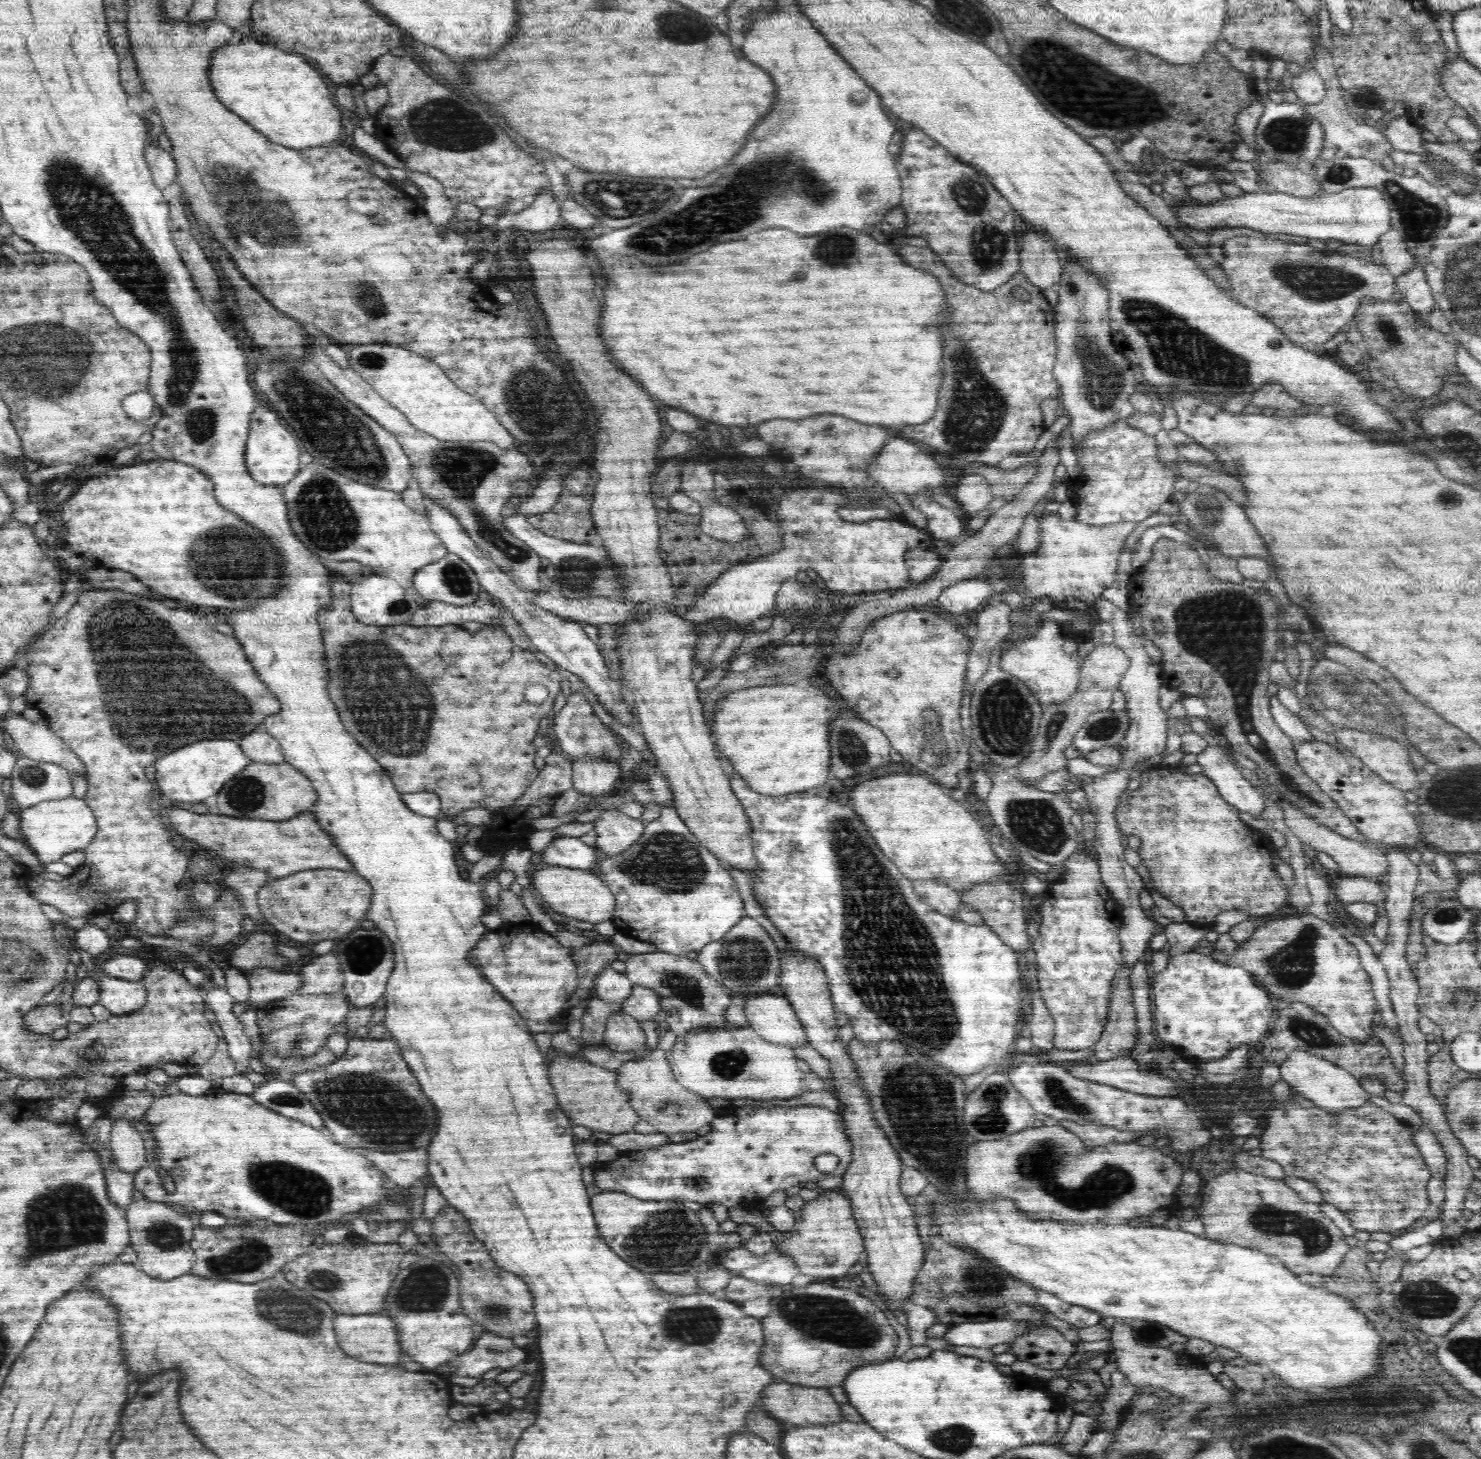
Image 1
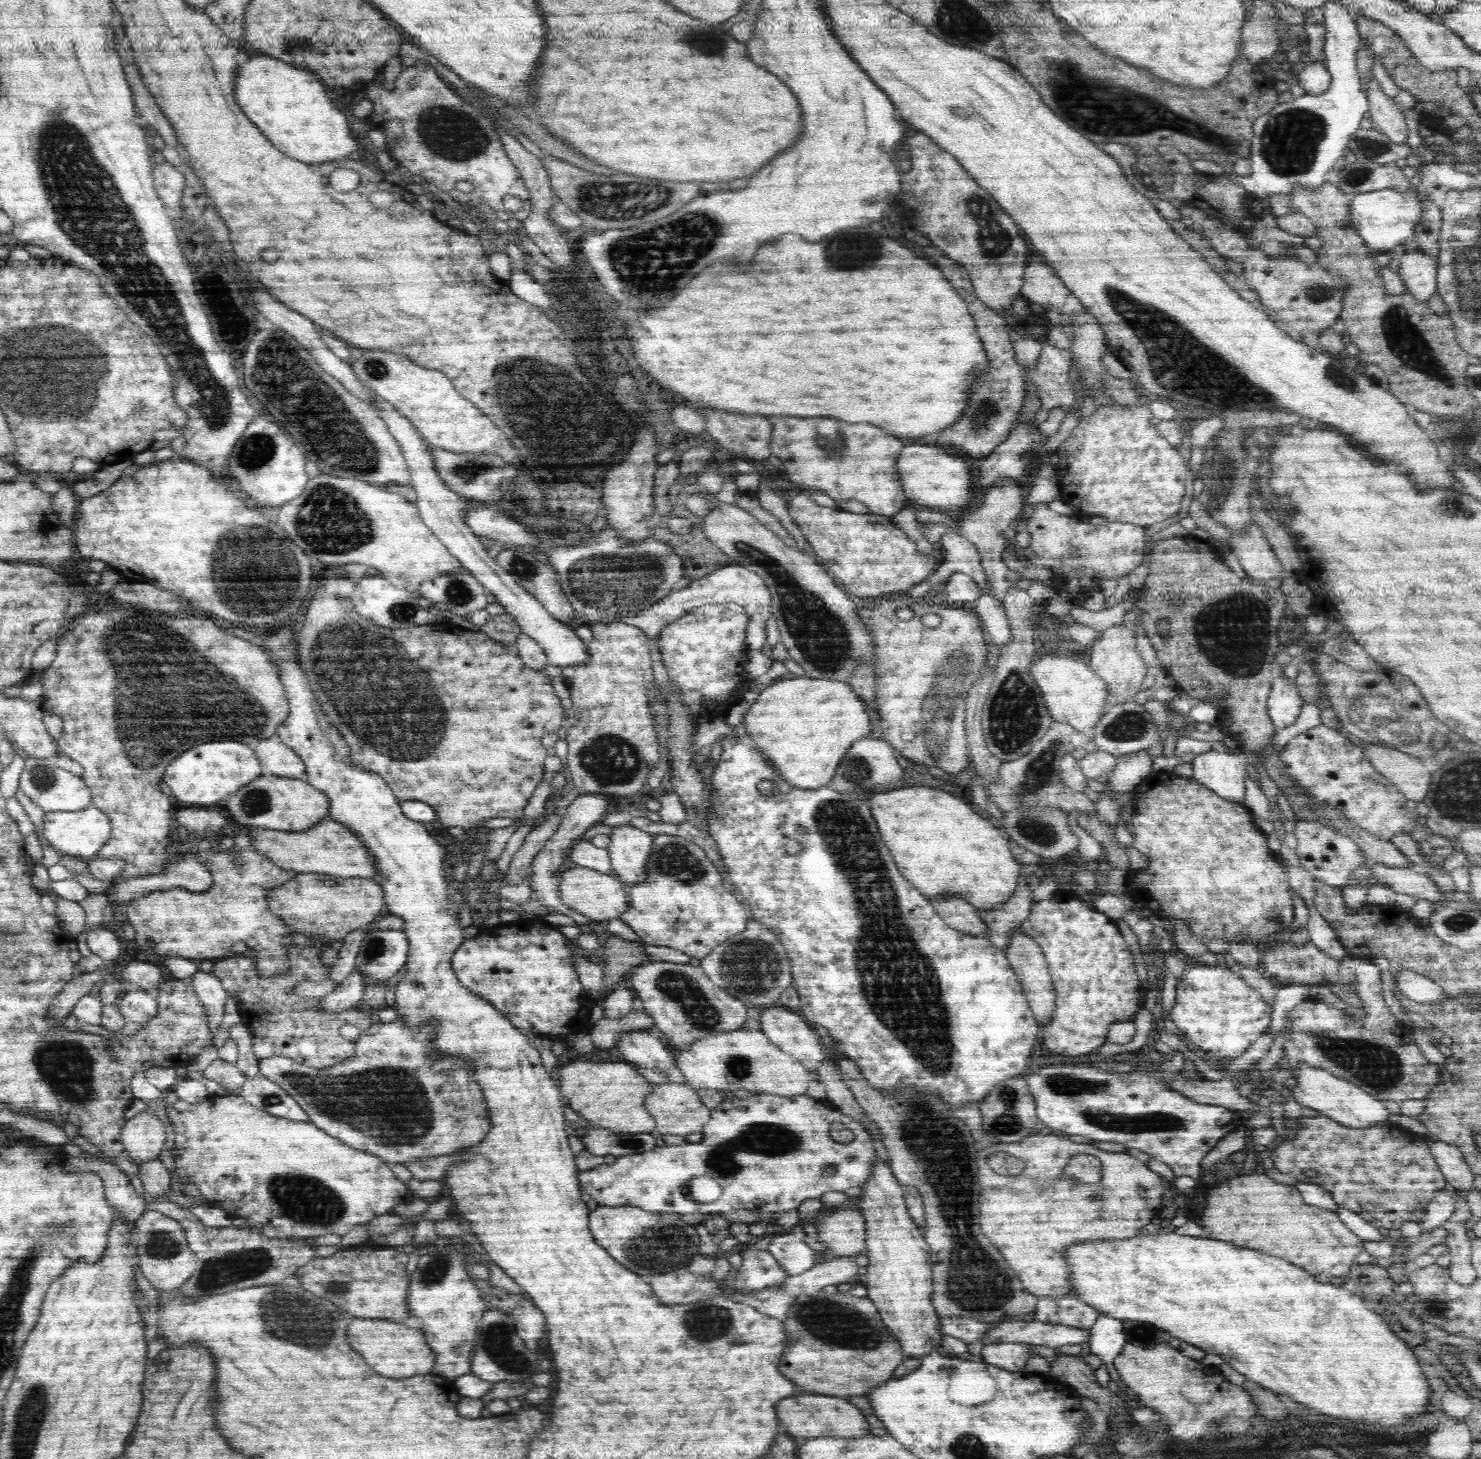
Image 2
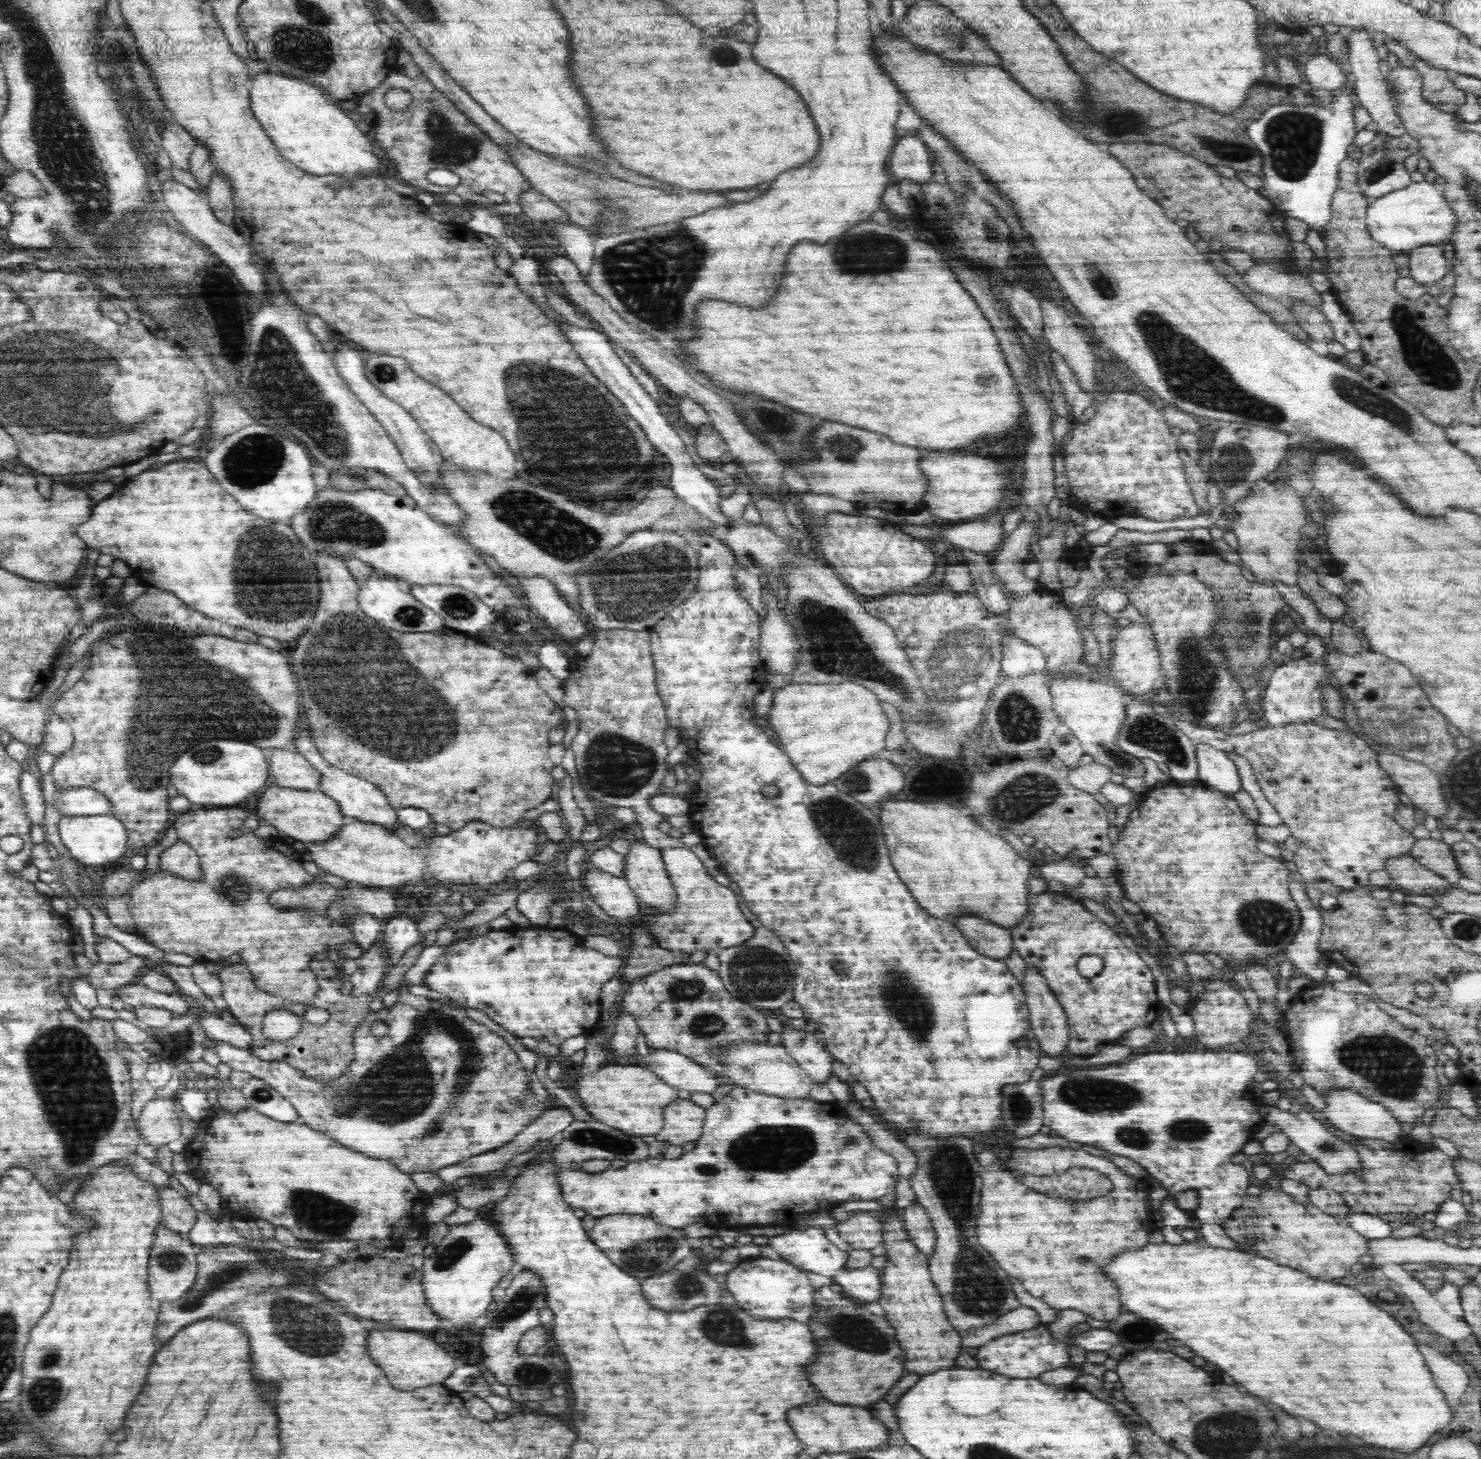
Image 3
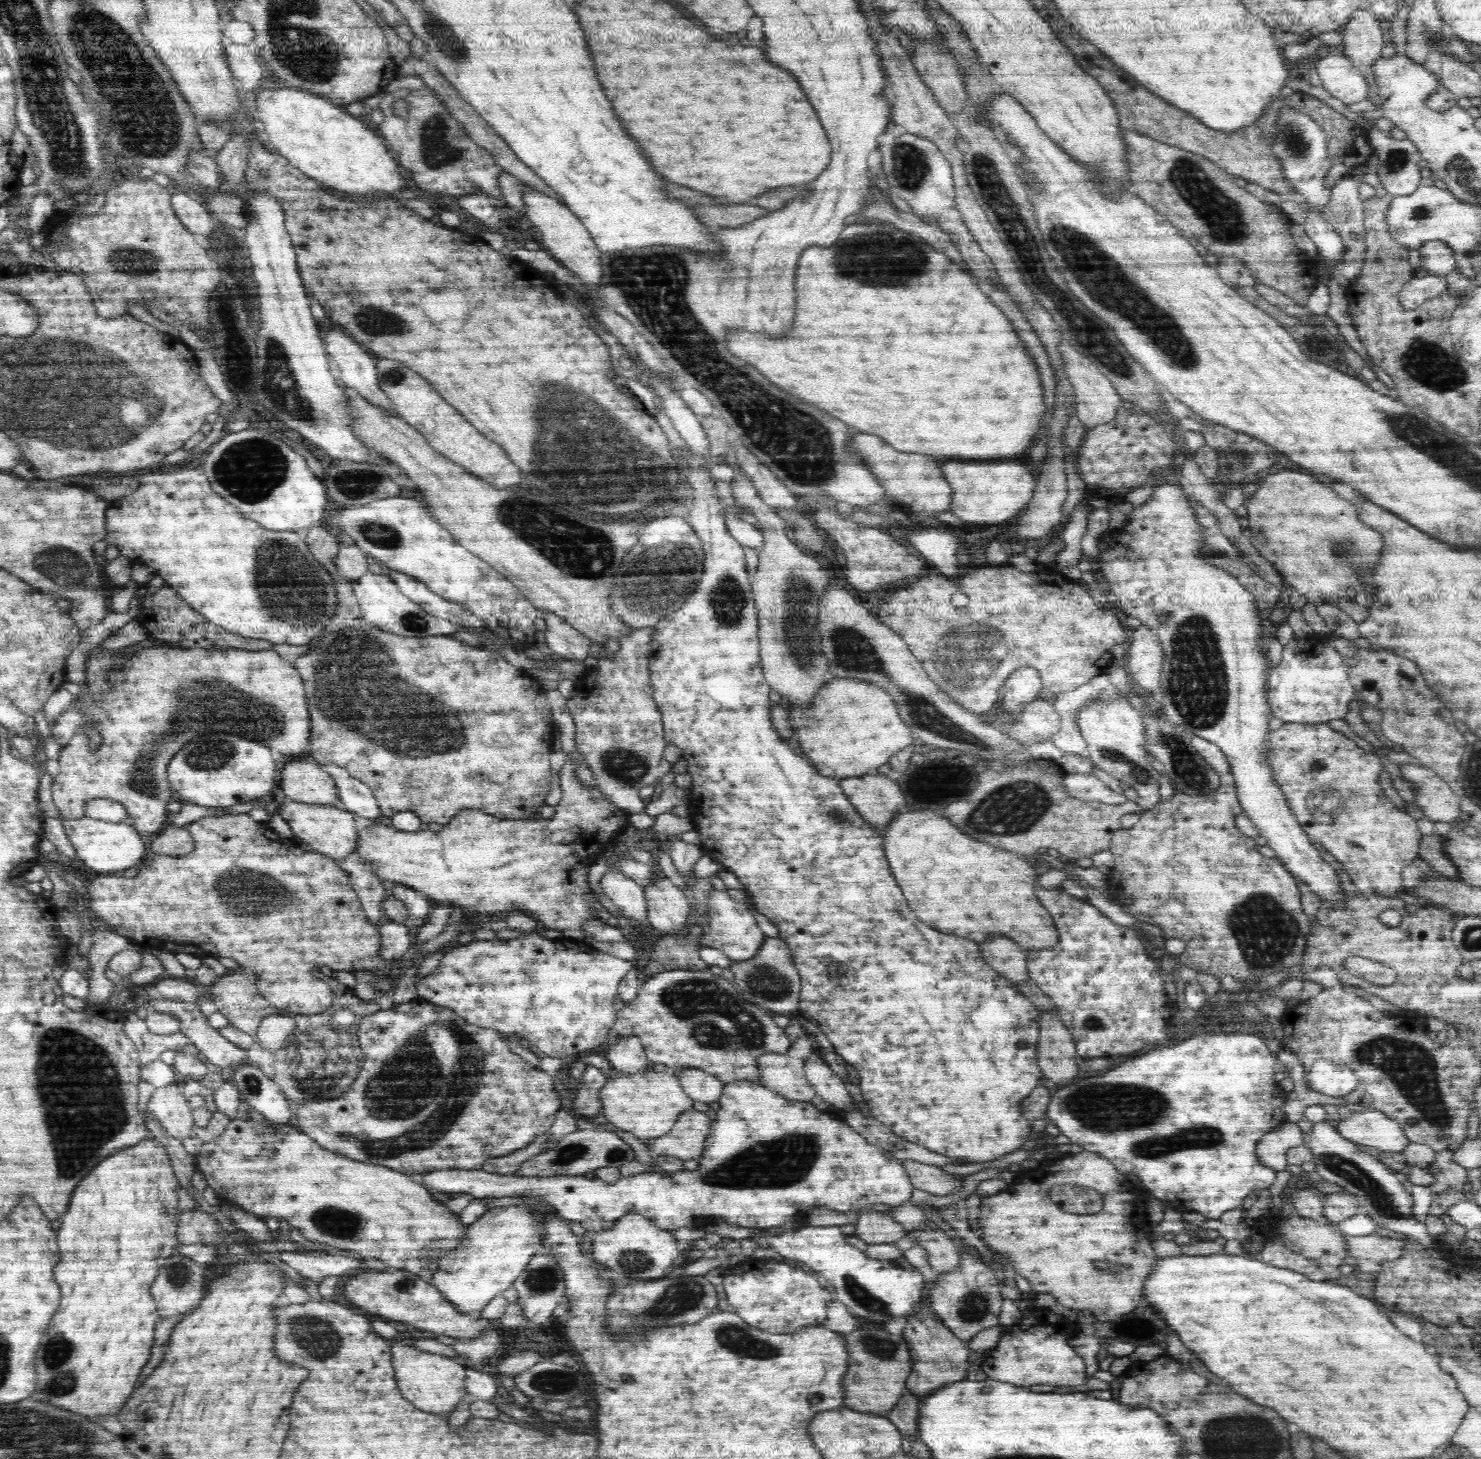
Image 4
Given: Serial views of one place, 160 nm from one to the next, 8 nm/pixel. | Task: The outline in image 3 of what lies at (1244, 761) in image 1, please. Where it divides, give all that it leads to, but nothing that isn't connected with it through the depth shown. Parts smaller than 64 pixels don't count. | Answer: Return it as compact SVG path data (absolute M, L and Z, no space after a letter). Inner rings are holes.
M1206 744L1196 745L1195 751L1199 784L1232 796L1242 789L1237 767L1224 751Z

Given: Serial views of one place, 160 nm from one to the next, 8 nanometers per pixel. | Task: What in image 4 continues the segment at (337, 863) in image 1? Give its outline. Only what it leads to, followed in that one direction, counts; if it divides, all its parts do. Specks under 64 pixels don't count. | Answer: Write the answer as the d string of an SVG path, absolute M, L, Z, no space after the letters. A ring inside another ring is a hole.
M578 750L568 753L568 759L559 772L561 782L561 801L555 806L555 813L550 818L533 817L530 819L502 819L480 810L463 810L452 817L440 832L412 832L395 830L390 824L373 823L360 830L356 850L352 857L372 865L372 870L380 880L390 884L400 884L425 894L438 905L444 902L467 908L474 912L484 912L494 918L505 916L510 910L521 910L541 925L541 929L558 930L563 938L586 941L586 931L582 926L588 920L596 919L592 902L596 893L588 881L588 868L606 848L615 846L615 839L630 825L631 814L616 808L612 801L600 793L595 782L584 786L576 776L576 765L587 764L585 757Z

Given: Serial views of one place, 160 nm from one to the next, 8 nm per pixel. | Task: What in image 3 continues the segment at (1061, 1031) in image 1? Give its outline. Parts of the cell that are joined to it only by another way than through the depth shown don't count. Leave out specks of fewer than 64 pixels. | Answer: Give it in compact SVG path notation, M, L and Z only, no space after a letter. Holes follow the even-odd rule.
M1059 892L1029 893L1028 914L1018 926L1010 930L1015 950L1027 966L1037 968L1040 976L1046 978L1048 987L1065 1010L1068 1021L1068 1052L1080 1056L1098 1054L1106 1046L1116 1044L1116 1040L1120 1040L1124 1032L1140 1026L1149 1027L1156 1022L1163 1005L1156 995L1155 978L1149 960L1139 952L1127 948L1114 930L1088 911L1082 902ZM1091 954L1102 958L1104 970L1092 978L1086 978L1078 973L1076 964L1082 956Z

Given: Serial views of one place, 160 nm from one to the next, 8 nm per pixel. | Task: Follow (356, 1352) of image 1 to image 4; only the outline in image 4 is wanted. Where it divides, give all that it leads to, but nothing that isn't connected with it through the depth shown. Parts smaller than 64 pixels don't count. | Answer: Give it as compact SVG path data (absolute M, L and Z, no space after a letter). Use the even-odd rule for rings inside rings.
M398 1338L389 1340L392 1349L392 1368L396 1385L404 1398L416 1408L430 1414L452 1414L463 1399L469 1400L466 1392L466 1365L456 1358L432 1354L401 1343Z

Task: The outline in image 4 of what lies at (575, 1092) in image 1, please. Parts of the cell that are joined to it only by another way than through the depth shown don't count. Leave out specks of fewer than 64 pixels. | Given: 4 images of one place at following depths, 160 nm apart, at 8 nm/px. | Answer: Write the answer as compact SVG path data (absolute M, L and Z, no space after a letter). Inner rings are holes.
M651 1069L632 1076L618 1076L606 1082L606 1086L602 1086L599 1091L602 1120L621 1130L632 1132L642 1140L660 1138L666 1134L676 1124L676 1118L693 1108L694 1104L694 1100L682 1089L674 1072L657 1074Z

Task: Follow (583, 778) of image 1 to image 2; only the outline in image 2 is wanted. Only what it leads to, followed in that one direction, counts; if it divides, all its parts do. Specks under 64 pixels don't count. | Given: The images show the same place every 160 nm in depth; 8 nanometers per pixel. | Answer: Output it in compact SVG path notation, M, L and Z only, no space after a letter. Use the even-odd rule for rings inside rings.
M581 792L581 794L571 802L570 806L561 813L561 823L559 824L557 832L535 856L534 862L531 864L532 872L528 877L528 883L534 892L534 896L538 898L538 902L546 906L551 913L570 916L570 918L584 930L587 928L587 925L592 922L592 919L569 908L568 905L565 905L560 900L560 893L557 892L557 875L560 874L560 870L570 866L568 856L570 856L572 846L582 839L583 835L588 832L588 829L593 828L607 815L606 809L607 803L603 794Z

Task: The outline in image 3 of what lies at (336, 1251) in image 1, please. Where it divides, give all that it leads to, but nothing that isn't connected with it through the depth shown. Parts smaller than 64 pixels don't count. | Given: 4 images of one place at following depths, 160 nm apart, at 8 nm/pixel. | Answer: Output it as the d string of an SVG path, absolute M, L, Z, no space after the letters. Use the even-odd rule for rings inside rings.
M366 1256L362 1257L356 1264L344 1264L338 1268L332 1268L330 1272L322 1274L316 1278L316 1286L318 1291L322 1292L329 1300L342 1300L344 1306L342 1311L352 1316L362 1316L364 1319L378 1320L386 1326L393 1326L396 1329L408 1331L424 1331L433 1333L436 1330L443 1328L440 1326L442 1321L436 1316L430 1308L428 1301L424 1298L424 1286L422 1286L421 1271L415 1269L407 1263L393 1263L382 1257Z

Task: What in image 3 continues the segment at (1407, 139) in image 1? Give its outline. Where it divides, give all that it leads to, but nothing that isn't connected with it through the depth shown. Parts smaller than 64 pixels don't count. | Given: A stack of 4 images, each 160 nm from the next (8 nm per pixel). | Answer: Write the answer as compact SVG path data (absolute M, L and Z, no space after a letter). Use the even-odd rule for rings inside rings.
M1356 29L1347 34L1347 67L1354 83L1354 92L1359 102L1364 107L1372 120L1376 122L1378 131L1388 137L1402 136L1407 130L1403 126L1402 119L1396 114L1394 101L1389 95L1388 85L1384 76L1380 73L1380 56L1372 41L1373 32L1366 29Z

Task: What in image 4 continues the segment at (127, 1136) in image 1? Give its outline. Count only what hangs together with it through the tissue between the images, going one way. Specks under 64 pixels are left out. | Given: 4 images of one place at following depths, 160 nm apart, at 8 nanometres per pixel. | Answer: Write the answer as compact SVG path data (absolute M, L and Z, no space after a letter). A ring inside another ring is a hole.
M172 1083L155 1089L147 1103L147 1110L159 1120L170 1136L182 1141L192 1134L195 1124L193 1109L180 1085Z

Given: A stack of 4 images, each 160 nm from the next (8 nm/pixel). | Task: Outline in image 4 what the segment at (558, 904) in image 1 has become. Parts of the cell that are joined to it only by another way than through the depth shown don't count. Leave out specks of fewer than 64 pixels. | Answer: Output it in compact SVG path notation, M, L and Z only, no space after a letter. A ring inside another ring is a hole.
M612 869L602 877L602 892L626 914L637 922L646 922L648 907L644 887L636 884L632 878Z

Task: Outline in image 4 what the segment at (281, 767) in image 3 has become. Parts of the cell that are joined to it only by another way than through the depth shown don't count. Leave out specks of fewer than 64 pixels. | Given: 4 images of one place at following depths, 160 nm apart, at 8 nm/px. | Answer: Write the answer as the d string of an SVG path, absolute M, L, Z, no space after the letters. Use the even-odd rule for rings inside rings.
M313 760L286 764L282 770L282 790L292 802L319 803L345 810L334 779Z

